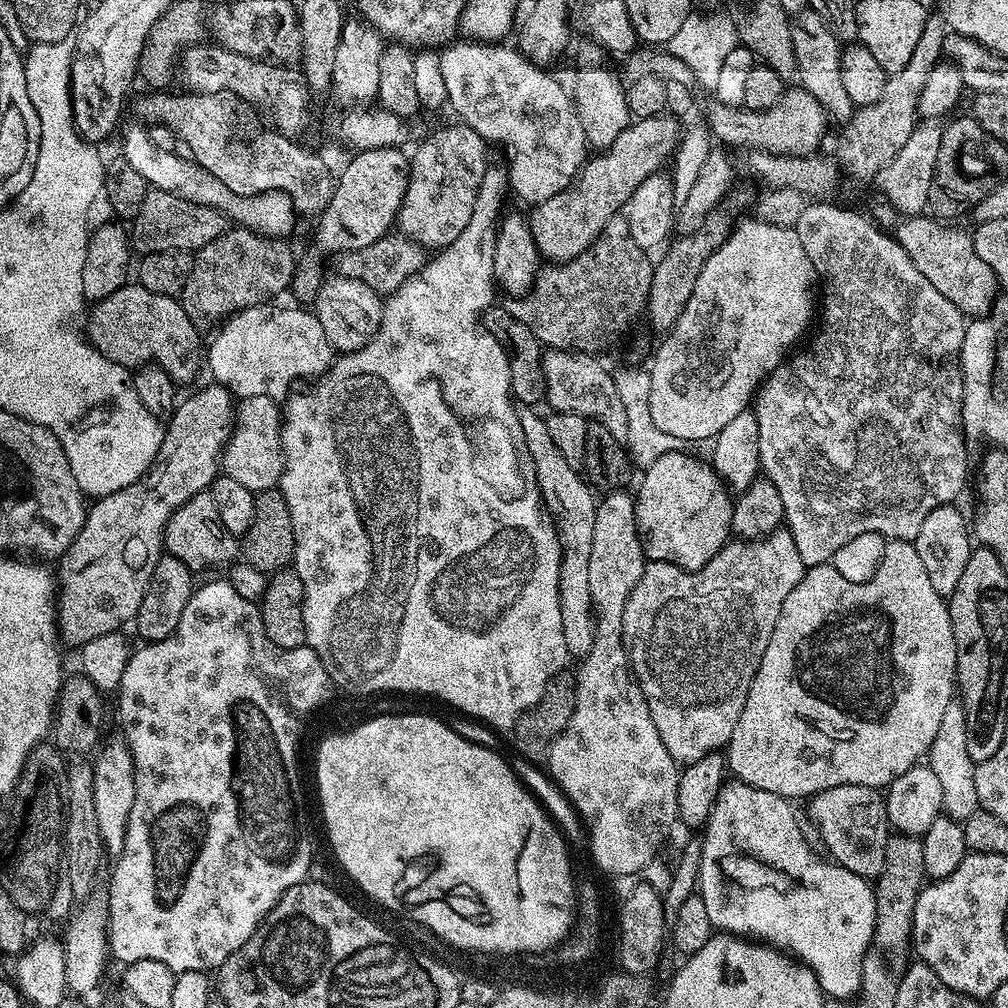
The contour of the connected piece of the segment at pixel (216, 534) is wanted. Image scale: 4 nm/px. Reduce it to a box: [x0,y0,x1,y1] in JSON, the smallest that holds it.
[164,491,242,574]

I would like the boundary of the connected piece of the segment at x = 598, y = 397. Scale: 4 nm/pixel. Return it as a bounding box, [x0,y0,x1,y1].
[545,348,627,441]

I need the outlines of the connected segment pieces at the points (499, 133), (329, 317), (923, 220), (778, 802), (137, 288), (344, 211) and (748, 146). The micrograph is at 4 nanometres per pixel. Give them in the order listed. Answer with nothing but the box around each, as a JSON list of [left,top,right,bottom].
[[439,38,590,206],[314,274,385,354],[894,214,998,318],[698,782,876,1001],[87,282,202,386],[316,148,410,252],[706,86,830,156]]

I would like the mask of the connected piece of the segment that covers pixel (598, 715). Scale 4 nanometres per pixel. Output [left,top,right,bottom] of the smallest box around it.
[546,490,680,878]

